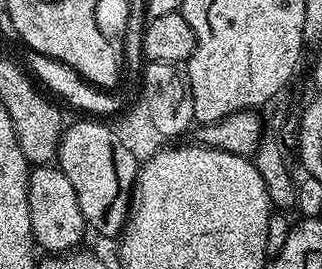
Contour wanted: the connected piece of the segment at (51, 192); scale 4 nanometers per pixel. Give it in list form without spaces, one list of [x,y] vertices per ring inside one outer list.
[[[37,165],[30,170],[27,205],[31,209],[33,242],[40,250],[42,247],[45,253],[68,253],[82,246],[87,224],[79,209],[79,197],[75,197],[75,189],[60,167]]]

